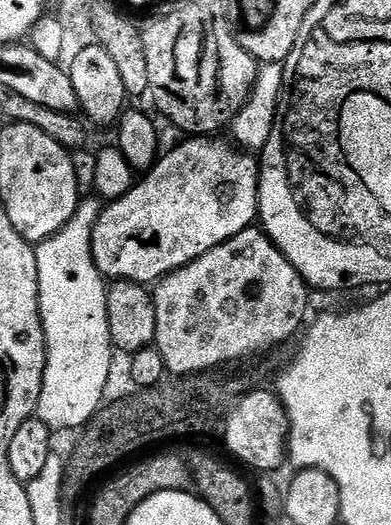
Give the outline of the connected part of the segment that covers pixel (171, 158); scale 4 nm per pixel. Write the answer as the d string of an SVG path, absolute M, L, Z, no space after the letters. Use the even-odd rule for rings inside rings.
M187 137L184 140L168 155L158 156L155 166L142 176L143 183L136 182L129 193L108 202L99 214L91 248L97 269L108 280L154 285L169 273L209 253L209 249L237 237L237 233L248 230L256 222L260 160L238 146L222 143L219 137Z

